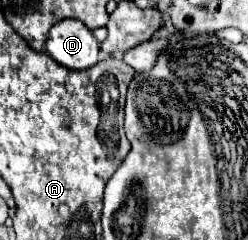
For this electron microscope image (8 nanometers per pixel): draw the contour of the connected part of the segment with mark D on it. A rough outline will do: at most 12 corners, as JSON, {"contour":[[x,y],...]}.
{"contour":[[81,20],[49,30],[47,54],[69,70],[99,62],[99,42]]}

